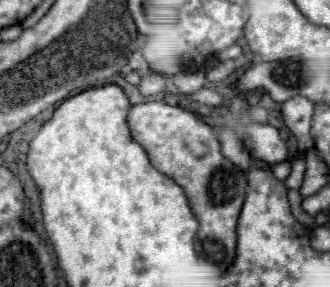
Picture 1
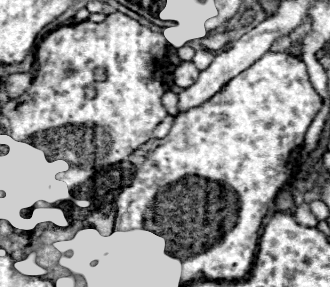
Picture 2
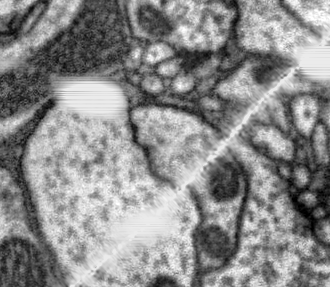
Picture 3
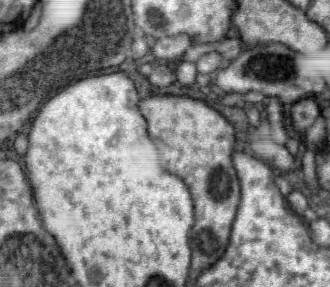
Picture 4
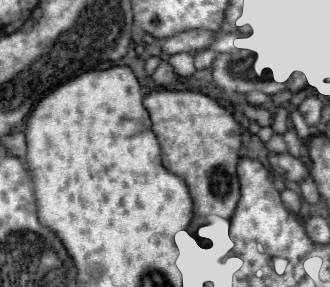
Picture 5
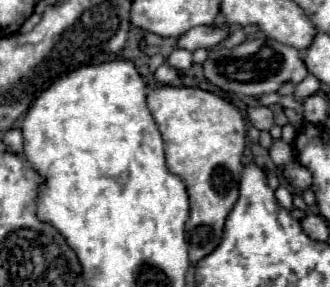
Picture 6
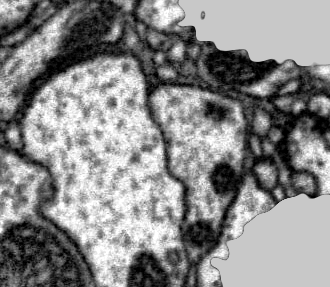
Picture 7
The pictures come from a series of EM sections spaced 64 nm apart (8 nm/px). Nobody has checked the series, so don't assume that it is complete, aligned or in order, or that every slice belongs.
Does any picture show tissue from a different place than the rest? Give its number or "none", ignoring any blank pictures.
2

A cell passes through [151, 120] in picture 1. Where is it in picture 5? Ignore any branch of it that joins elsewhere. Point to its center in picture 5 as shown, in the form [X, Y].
[200, 141]

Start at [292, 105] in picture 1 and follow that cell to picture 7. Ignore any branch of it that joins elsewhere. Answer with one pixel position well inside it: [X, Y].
[320, 105]

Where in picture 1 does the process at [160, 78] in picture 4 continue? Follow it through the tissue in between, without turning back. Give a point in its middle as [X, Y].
[153, 84]

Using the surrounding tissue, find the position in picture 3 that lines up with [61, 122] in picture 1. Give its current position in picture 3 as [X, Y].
[56, 126]

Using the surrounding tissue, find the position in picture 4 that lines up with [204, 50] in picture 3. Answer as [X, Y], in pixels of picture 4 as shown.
[209, 46]

